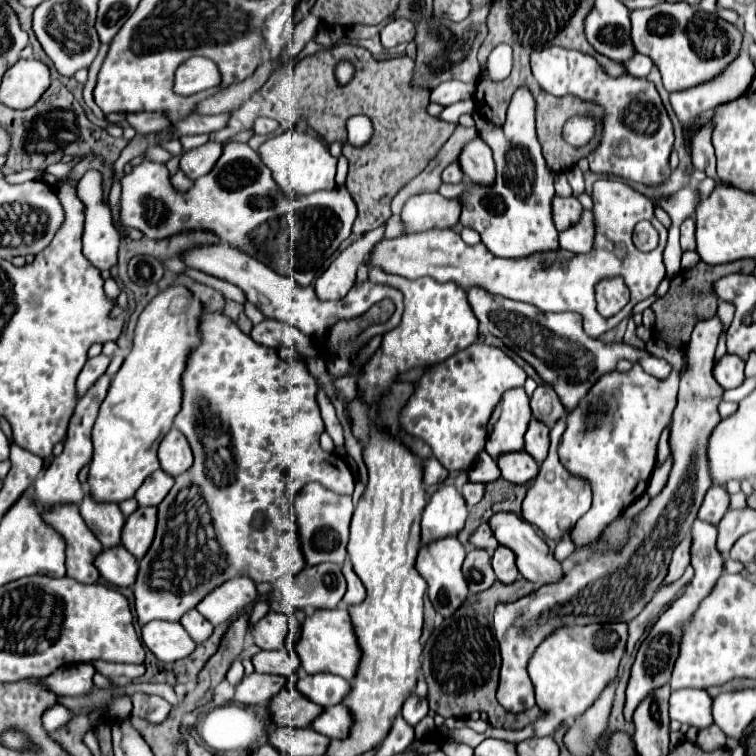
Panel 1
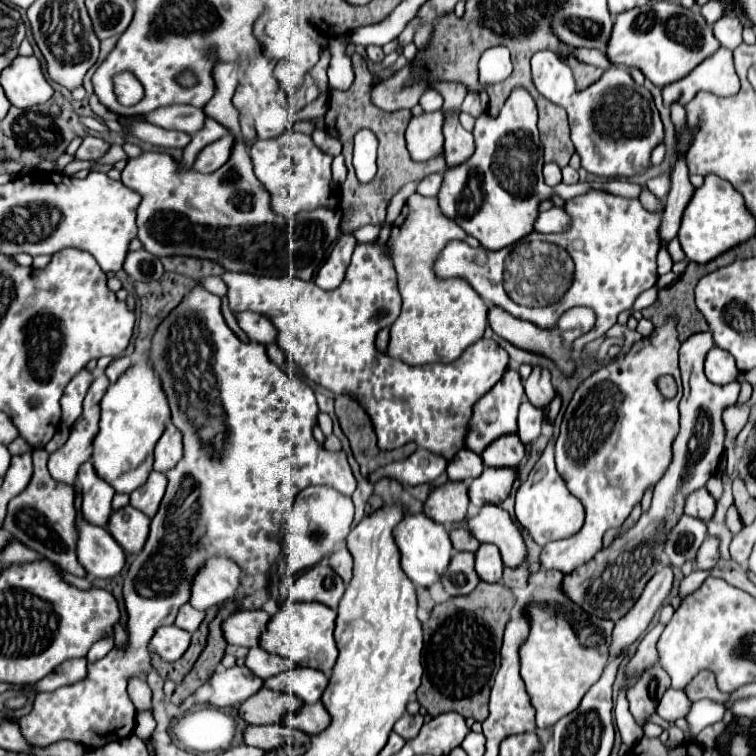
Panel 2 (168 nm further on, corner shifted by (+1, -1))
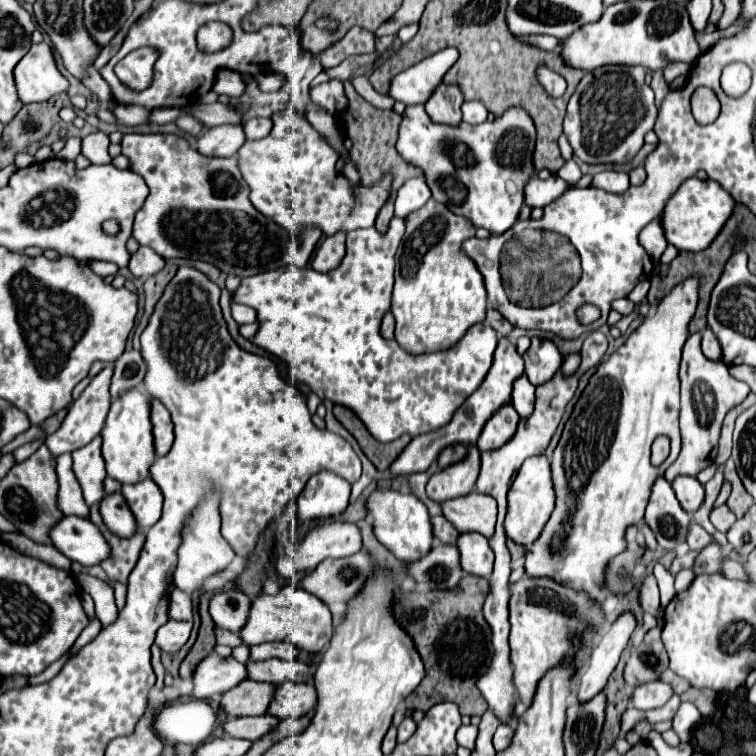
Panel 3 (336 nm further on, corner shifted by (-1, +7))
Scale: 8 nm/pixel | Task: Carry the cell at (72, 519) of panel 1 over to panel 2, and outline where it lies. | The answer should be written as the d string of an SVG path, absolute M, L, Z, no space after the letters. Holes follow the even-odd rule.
M34 449L32 451L34 459L34 475L28 483L28 487L10 499L8 503L8 513L4 519L4 529L12 533L20 543L24 543L28 549L38 551L42 557L52 561L54 565L62 567L66 573L86 577L84 569L80 567L76 559L76 509L74 509L74 489L72 485L58 483L50 477L48 473L48 453L46 449Z

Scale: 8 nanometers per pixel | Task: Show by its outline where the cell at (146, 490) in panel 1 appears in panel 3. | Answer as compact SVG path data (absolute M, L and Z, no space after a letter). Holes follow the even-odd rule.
M152 477L134 483L134 485L124 485L122 495L128 501L130 511L134 513L140 531L150 529L162 515L162 495Z

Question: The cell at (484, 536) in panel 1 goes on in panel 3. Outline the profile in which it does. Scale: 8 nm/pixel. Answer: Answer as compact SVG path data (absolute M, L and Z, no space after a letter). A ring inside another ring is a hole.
M444 515L432 517L432 527L434 527L434 531L436 531L436 537L438 537L442 543L456 543L458 537L460 537L460 531L458 531Z

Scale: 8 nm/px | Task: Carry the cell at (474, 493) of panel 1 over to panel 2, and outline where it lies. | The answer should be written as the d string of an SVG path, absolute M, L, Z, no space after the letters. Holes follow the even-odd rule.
M484 467L482 475L470 483L470 503L482 507L486 503L502 505L510 497L512 485L518 479L518 469L510 467Z

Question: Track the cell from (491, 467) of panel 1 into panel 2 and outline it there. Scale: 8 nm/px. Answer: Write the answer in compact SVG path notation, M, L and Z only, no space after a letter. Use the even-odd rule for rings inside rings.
M462 449L458 451L458 455L454 455L454 459L448 461L446 475L450 481L472 481L482 473L482 469L484 463L480 455L476 455L470 449Z

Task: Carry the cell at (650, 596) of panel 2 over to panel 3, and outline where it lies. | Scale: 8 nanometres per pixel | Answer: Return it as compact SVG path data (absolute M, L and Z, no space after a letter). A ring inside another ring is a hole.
M624 611L602 635L598 647L594 647L590 655L588 667L580 675L580 687L578 687L580 701L592 699L592 695L600 693L606 687L606 681L616 669L620 653L628 645L634 627L636 627L636 615L632 611Z

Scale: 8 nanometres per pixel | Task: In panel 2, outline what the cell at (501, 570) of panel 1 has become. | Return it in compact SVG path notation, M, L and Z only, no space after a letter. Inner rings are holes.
M482 543L478 547L478 553L474 553L474 569L478 571L478 577L486 583L498 583L502 579L502 569L504 563L500 559L500 551L498 547L490 545L490 543Z

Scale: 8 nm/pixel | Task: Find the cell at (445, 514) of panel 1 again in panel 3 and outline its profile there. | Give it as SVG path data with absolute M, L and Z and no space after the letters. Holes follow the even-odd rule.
M472 445L468 447L468 459L464 463L454 463L430 477L426 491L436 503L444 503L456 497L464 497L474 489L480 471L480 451Z

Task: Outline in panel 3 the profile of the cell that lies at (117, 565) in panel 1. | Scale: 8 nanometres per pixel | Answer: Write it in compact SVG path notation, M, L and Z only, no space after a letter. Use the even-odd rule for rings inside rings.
M64 517L52 529L52 541L60 553L64 553L70 561L76 561L84 567L100 565L112 555L108 541L88 517Z

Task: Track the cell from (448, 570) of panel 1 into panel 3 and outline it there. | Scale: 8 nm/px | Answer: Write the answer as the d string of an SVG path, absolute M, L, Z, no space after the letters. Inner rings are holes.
M374 491L368 497L368 515L374 519L374 535L376 539L386 545L400 561L414 563L428 555L434 547L434 531L432 521L426 505L416 499L412 493L400 493L400 491Z

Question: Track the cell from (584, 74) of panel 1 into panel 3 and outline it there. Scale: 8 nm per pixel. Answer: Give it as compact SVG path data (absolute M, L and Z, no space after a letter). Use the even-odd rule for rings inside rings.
M604 65L594 71L588 71L580 81L578 89L570 97L568 113L564 119L564 135L568 137L574 155L584 163L628 163L644 145L644 135L652 131L658 109L654 105L654 91L646 83L644 67L626 67L626 65Z

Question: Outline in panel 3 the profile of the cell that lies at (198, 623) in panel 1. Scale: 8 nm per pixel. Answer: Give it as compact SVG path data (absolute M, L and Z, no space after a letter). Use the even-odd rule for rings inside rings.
M180 589L170 591L170 619L176 621L192 621L192 599L188 593Z

